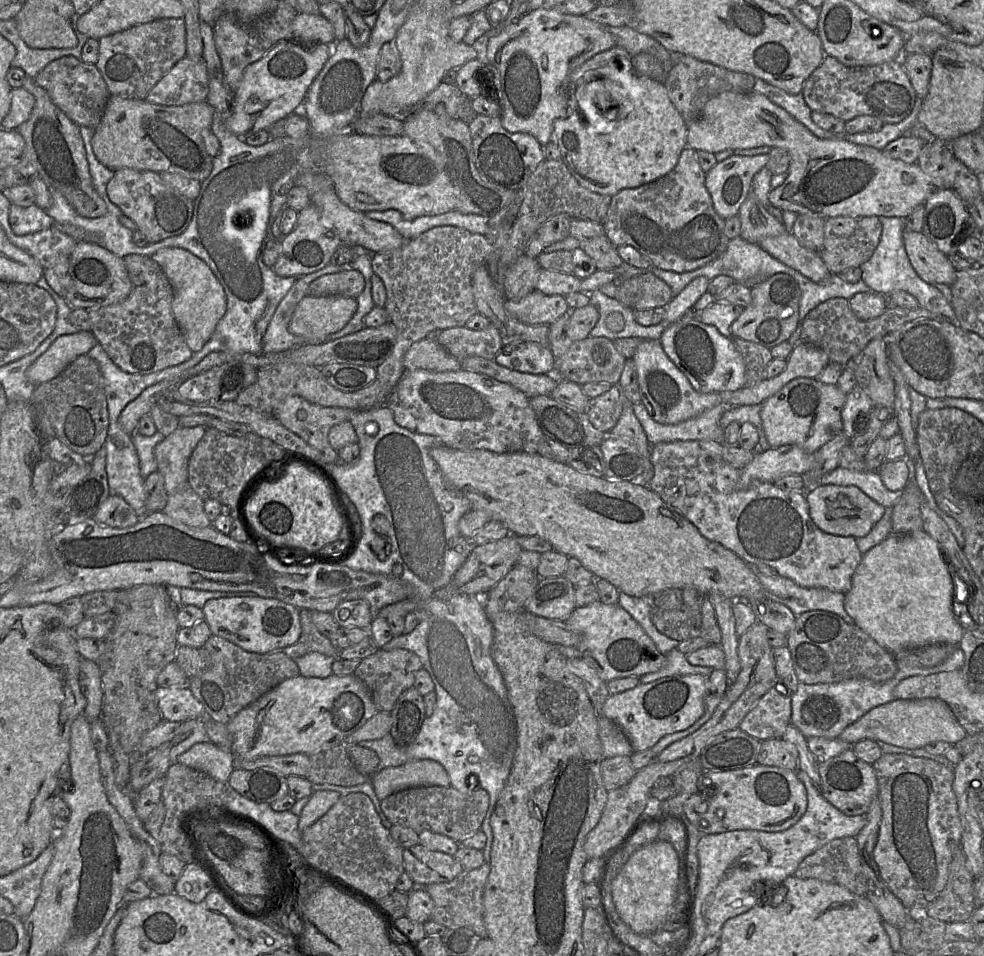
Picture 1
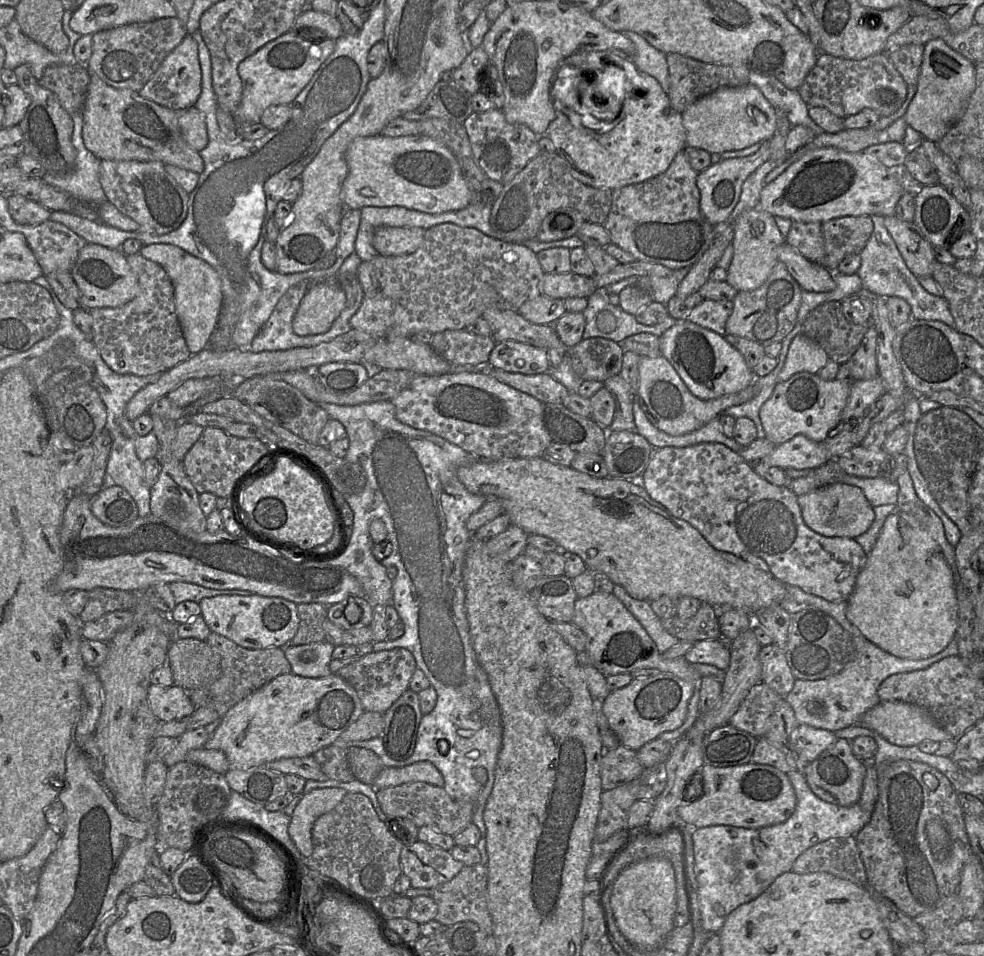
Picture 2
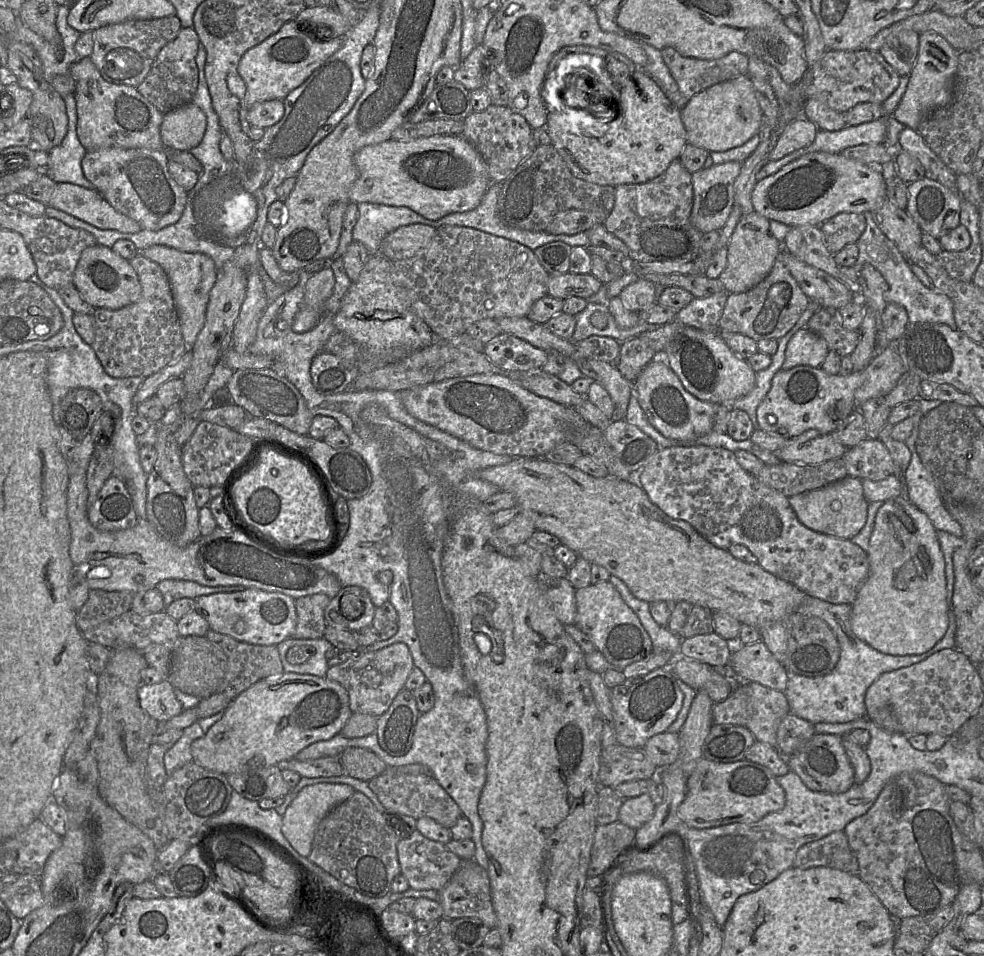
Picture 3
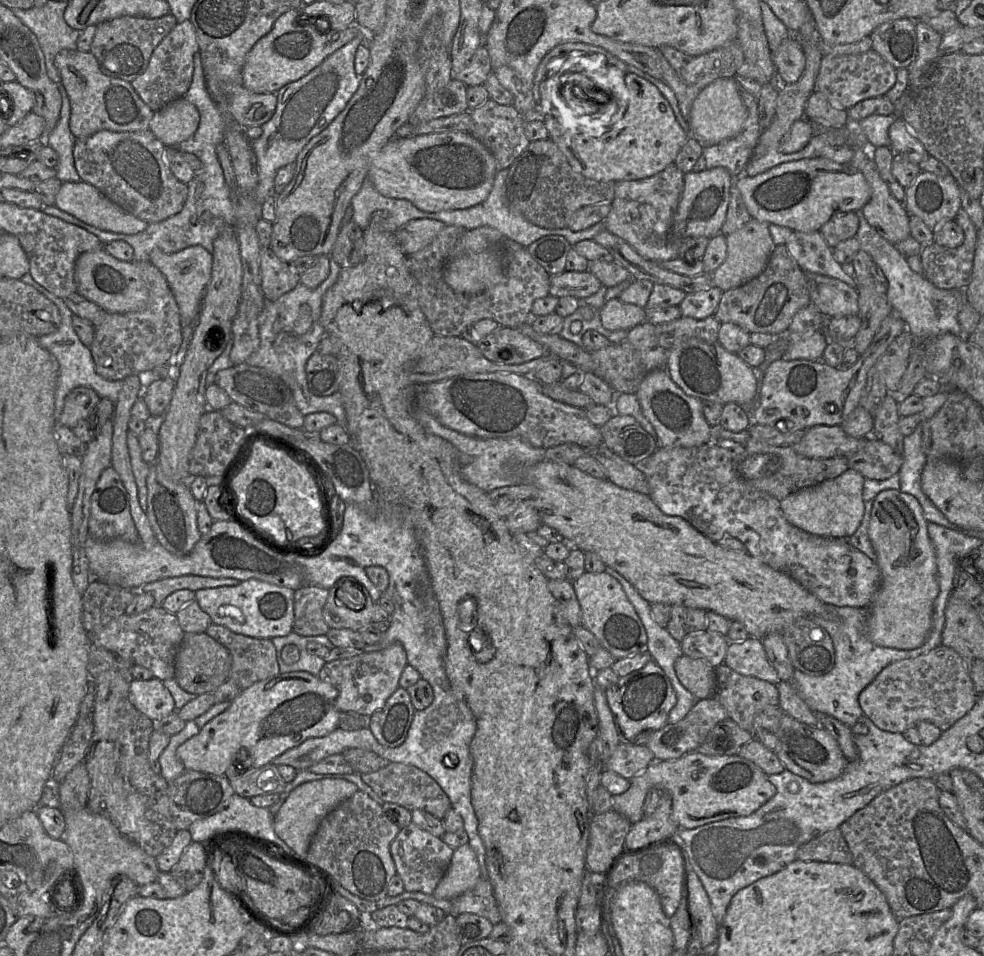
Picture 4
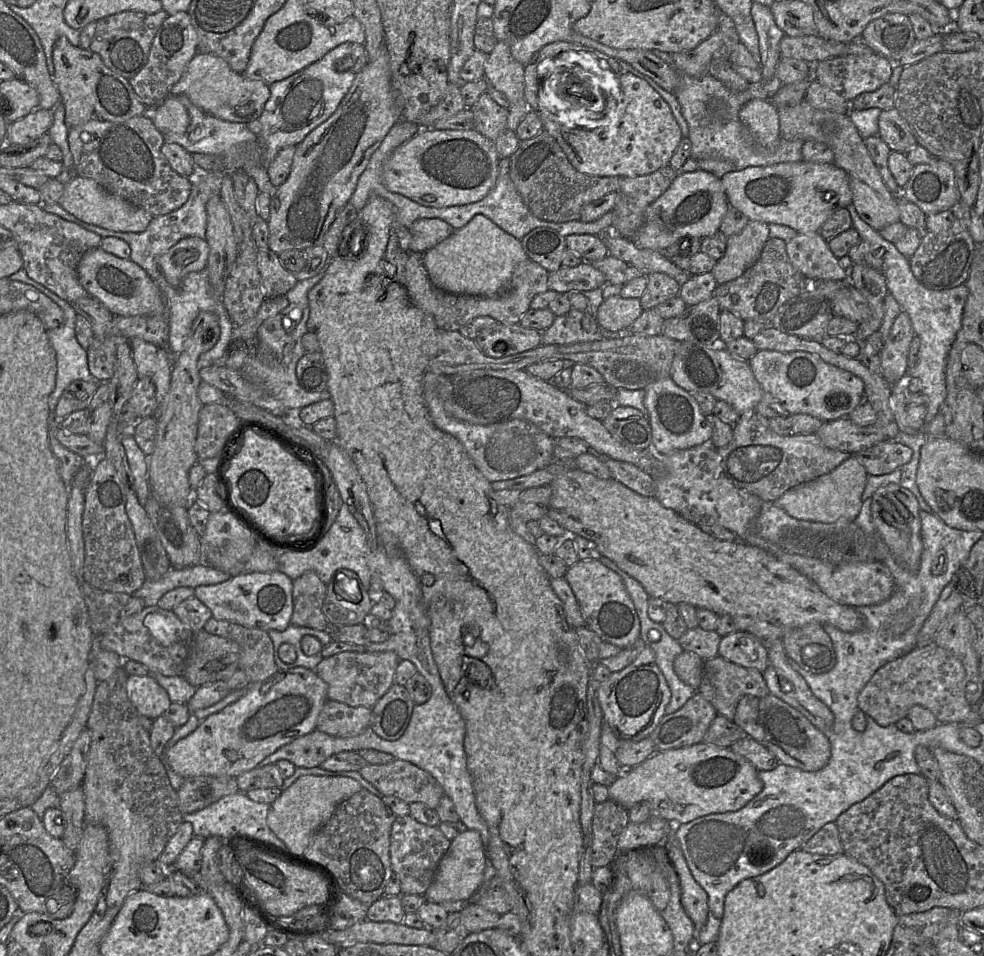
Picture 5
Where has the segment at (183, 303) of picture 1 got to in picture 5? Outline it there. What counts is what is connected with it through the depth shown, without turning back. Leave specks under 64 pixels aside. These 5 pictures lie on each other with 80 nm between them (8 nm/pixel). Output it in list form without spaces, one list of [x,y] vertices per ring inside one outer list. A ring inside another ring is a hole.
[[[192,236],[177,242],[158,257],[157,263],[167,282],[179,287],[189,273],[205,270],[208,258],[209,246],[206,240]]]

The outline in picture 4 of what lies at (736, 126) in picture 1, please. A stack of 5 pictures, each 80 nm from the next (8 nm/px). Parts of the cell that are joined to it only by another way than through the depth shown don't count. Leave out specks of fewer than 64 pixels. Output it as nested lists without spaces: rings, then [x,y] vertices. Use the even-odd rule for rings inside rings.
[[[720,78],[703,88],[695,98],[688,118],[690,137],[703,147],[717,145],[737,136],[747,118],[747,110],[739,92],[738,81],[733,78]],[[823,157],[786,162],[755,176],[734,178],[752,218],[799,232],[820,231],[835,214],[861,210],[871,196],[859,170]]]

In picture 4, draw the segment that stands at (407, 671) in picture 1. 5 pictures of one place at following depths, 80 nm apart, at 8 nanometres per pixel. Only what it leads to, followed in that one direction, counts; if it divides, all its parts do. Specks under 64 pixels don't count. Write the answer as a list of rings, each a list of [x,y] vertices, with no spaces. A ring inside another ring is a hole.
[[[394,643],[380,651],[327,662],[318,678],[338,690],[335,705],[340,712],[355,712],[370,717],[384,707],[387,699],[399,687],[400,676],[407,665],[405,649],[400,643]]]

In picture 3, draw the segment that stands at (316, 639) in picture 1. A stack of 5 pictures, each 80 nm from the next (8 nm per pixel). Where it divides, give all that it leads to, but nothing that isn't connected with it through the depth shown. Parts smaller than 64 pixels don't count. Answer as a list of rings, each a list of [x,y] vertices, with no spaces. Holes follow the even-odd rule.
[[[313,594],[295,599],[297,623],[292,633],[295,639],[322,638],[326,628],[324,610],[330,602],[325,594]]]

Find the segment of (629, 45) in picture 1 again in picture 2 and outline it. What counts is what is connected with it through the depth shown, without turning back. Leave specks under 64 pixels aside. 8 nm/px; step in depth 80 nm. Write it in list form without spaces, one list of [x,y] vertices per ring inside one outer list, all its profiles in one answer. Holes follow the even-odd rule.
[[[632,31],[621,32],[634,44],[634,53],[631,60],[636,67],[652,77],[654,77],[662,89],[668,93],[669,71],[666,54],[650,45],[642,36]]]

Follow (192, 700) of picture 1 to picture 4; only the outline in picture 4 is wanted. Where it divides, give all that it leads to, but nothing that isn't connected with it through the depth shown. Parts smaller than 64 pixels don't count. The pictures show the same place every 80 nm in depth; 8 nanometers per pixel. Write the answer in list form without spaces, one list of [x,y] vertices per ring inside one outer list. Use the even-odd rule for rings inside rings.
[[[158,678],[133,679],[130,683],[131,700],[137,710],[154,722],[160,721],[176,710],[170,691]]]

